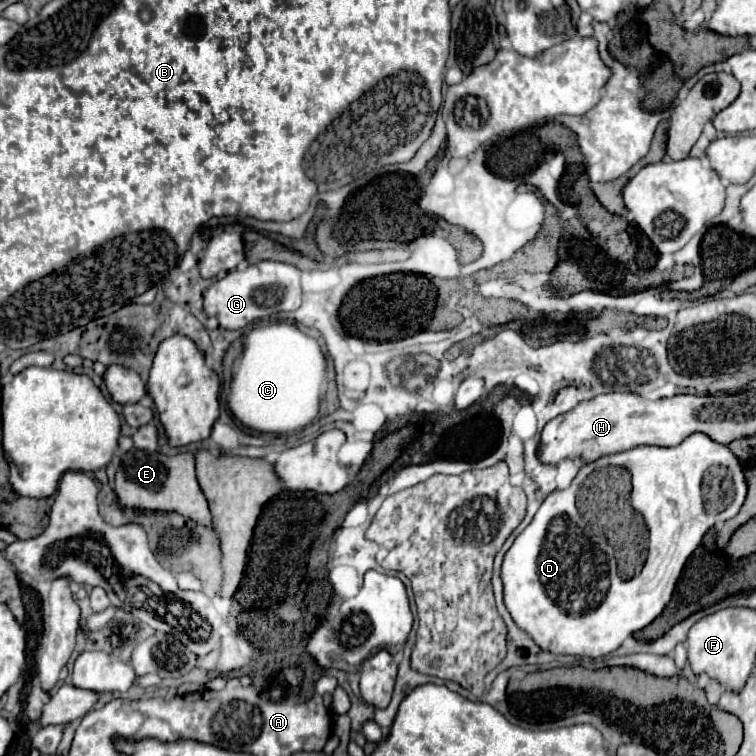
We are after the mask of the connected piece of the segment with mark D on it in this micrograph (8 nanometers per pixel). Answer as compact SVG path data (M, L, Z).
M701 432L691 434L673 448L637 446L619 454L603 456L597 462L583 466L569 488L551 492L539 506L531 524L507 550L501 568L505 606L515 624L523 628L541 650L587 658L605 656L617 650L627 636L645 628L663 612L671 600L687 558L701 544L705 532L713 528L717 520L733 518L739 512L745 494L747 482L739 458L735 458L735 454L725 444L713 442L707 438L707 434Z

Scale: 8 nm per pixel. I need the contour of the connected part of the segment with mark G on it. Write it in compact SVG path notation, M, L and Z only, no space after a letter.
M245 259L235 270L229 271L225 278L213 282L205 290L205 314L215 316L219 320L219 326L227 330L243 328L249 322L269 314L297 310L301 304L301 270L297 266L273 260L248 265Z

